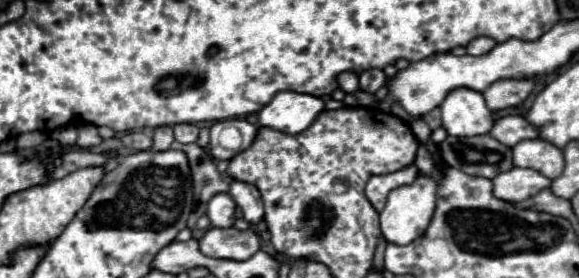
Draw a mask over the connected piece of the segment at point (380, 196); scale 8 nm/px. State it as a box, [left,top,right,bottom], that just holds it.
[366,165,418,211]

